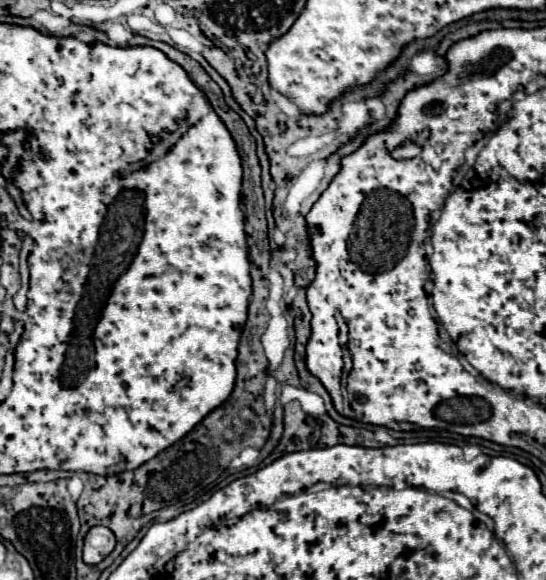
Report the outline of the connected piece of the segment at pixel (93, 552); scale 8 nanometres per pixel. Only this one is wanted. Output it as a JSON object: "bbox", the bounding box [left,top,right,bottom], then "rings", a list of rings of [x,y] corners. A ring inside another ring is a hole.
{"bbox":[84,526,116,564],"rings":[[[94,526],[84,538],[84,562],[98,564],[102,562],[116,546],[114,532],[106,526]]]}

